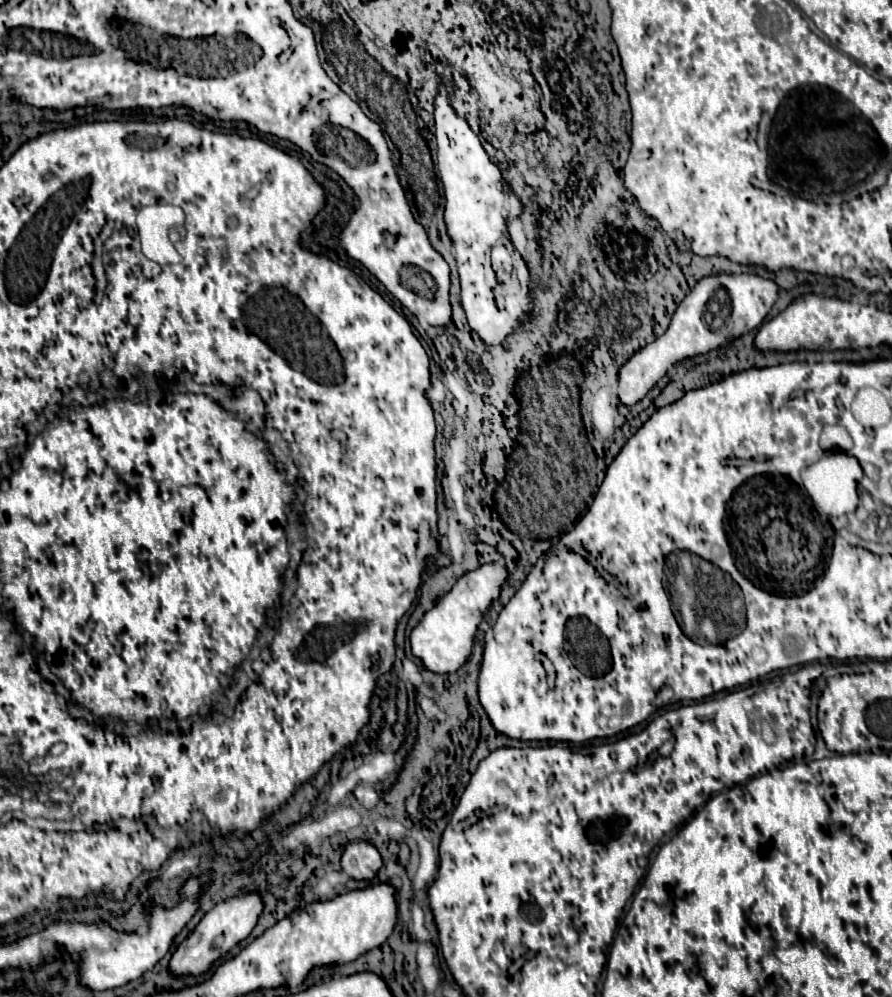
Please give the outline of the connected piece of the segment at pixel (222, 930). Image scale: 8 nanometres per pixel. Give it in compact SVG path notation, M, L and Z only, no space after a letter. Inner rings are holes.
M246 892L242 896L232 896L216 904L210 912L206 912L206 916L194 928L194 932L178 946L178 950L170 960L170 972L176 976L184 974L198 976L206 972L214 960L224 956L228 950L232 950L240 940L244 940L252 932L262 910L264 910L264 898L260 892Z

